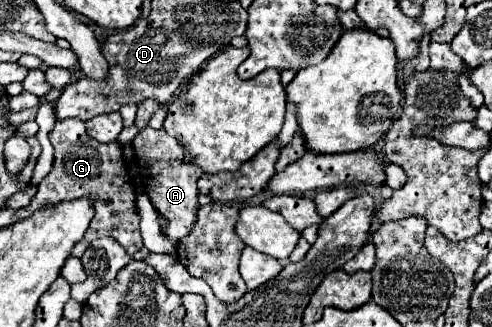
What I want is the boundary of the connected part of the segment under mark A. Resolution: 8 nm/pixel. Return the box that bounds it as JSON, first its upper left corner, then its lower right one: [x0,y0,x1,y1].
[132,127,204,241]

